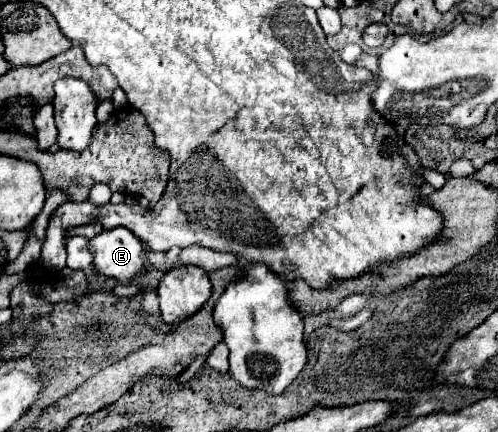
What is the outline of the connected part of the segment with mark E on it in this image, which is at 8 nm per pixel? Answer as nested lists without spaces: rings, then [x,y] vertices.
[[[126,228],[102,230],[88,240],[88,248],[94,254],[94,268],[102,276],[128,282],[144,268],[144,242]]]

